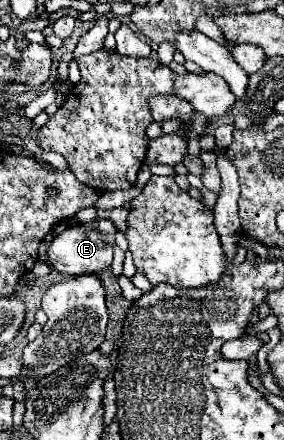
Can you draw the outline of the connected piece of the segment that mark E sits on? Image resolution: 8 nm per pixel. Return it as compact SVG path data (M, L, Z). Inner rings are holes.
M95 218L93 222L67 228L63 234L55 236L47 248L49 260L57 272L67 276L81 276L81 274L101 274L111 266L113 248L115 248L115 234L117 228L109 218Z

